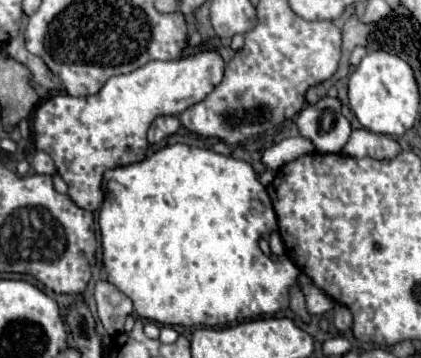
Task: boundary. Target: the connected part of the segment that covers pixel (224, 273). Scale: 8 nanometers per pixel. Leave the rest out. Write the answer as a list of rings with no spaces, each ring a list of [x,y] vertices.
[[[176,143],[176,145],[168,145],[168,147],[158,149],[152,157],[146,157],[140,163],[110,169],[104,173],[104,179],[106,179],[106,197],[104,197],[104,203],[102,203],[98,215],[98,225],[100,233],[102,233],[102,263],[104,263],[106,279],[134,301],[134,311],[138,313],[138,317],[144,317],[148,321],[156,321],[162,325],[218,327],[218,325],[228,325],[232,321],[256,319],[262,315],[274,315],[282,309],[288,309],[288,301],[290,301],[288,291],[292,285],[298,283],[300,271],[288,257],[283,255],[274,260],[262,253],[258,247],[258,239],[264,233],[276,231],[278,223],[276,223],[276,215],[274,215],[270,197],[268,197],[264,185],[258,181],[254,169],[246,161],[214,153],[208,148]]]

